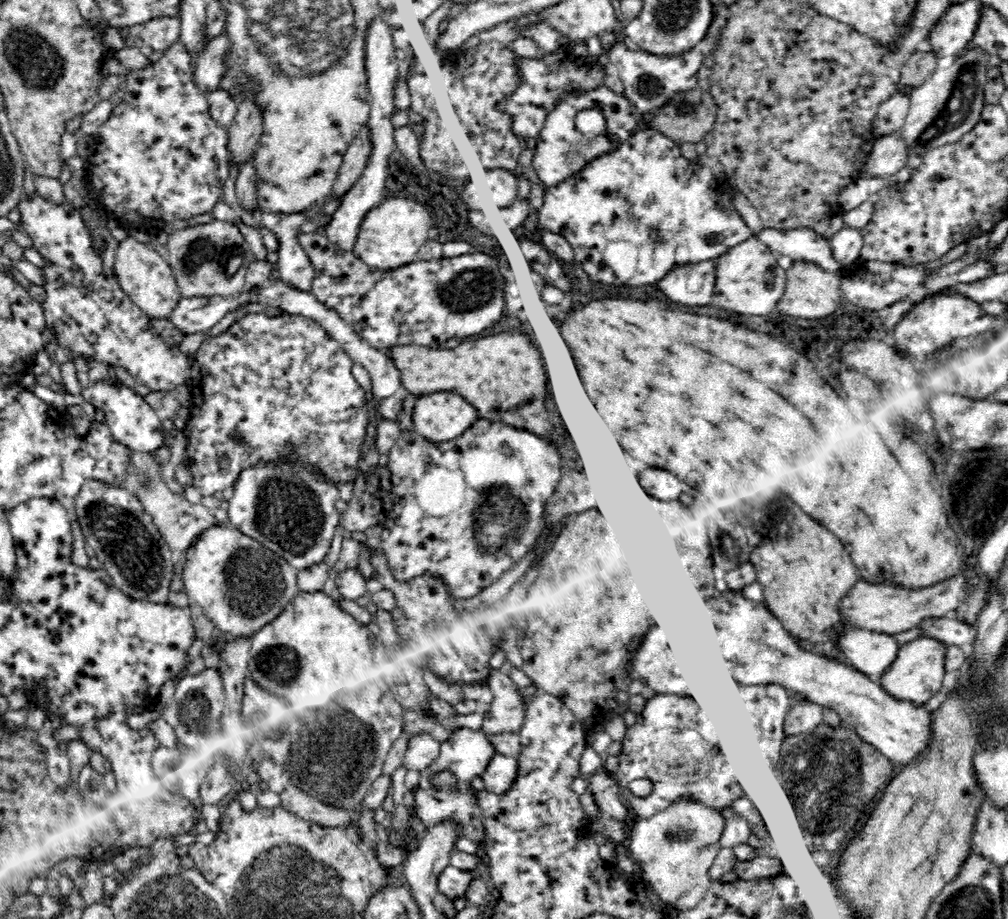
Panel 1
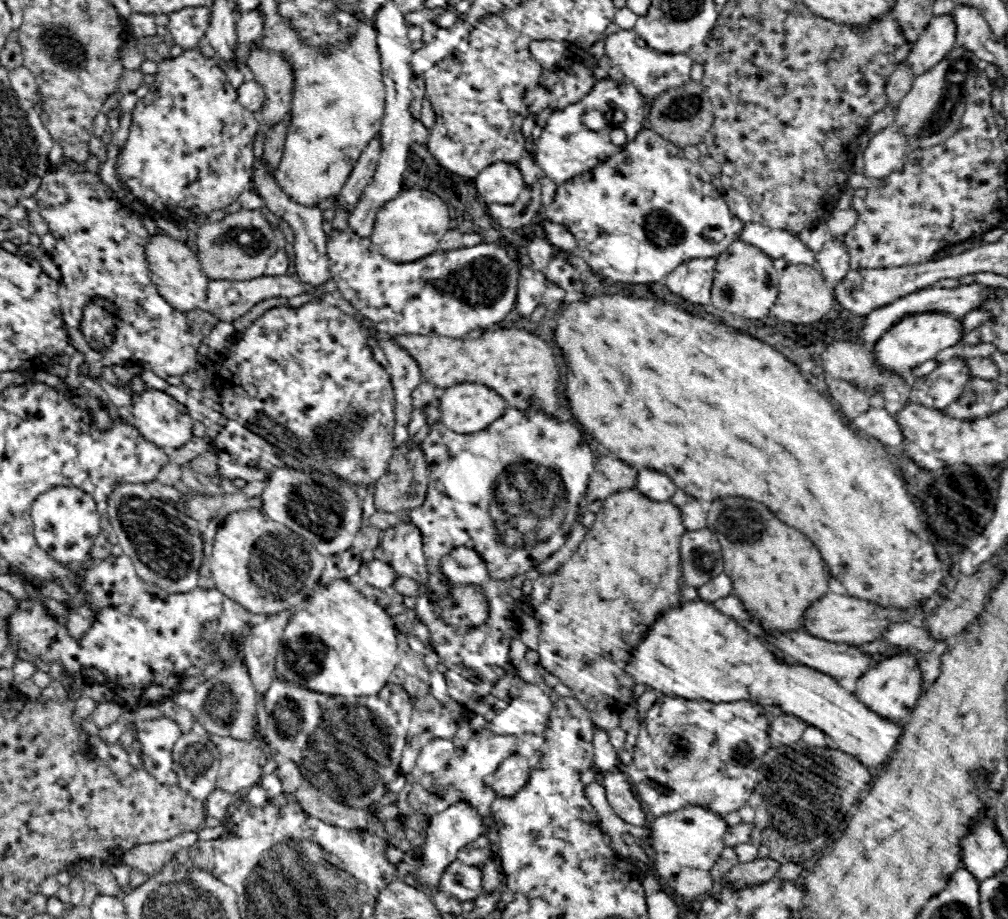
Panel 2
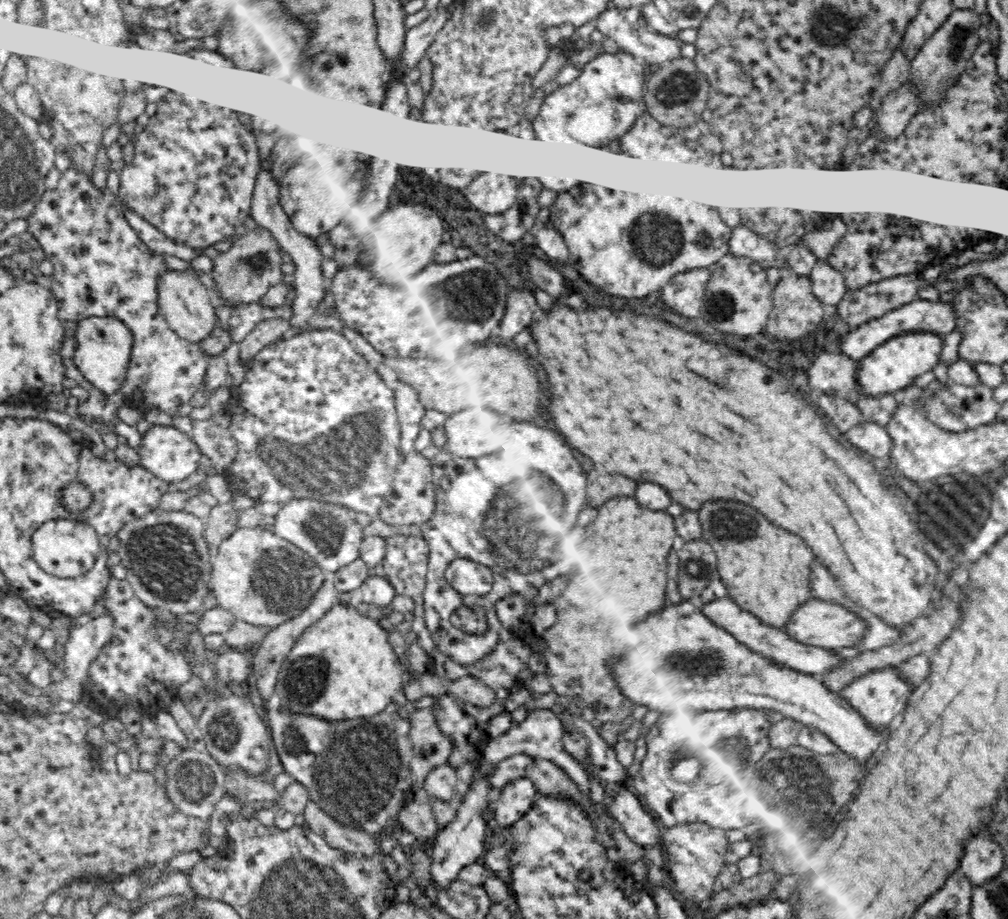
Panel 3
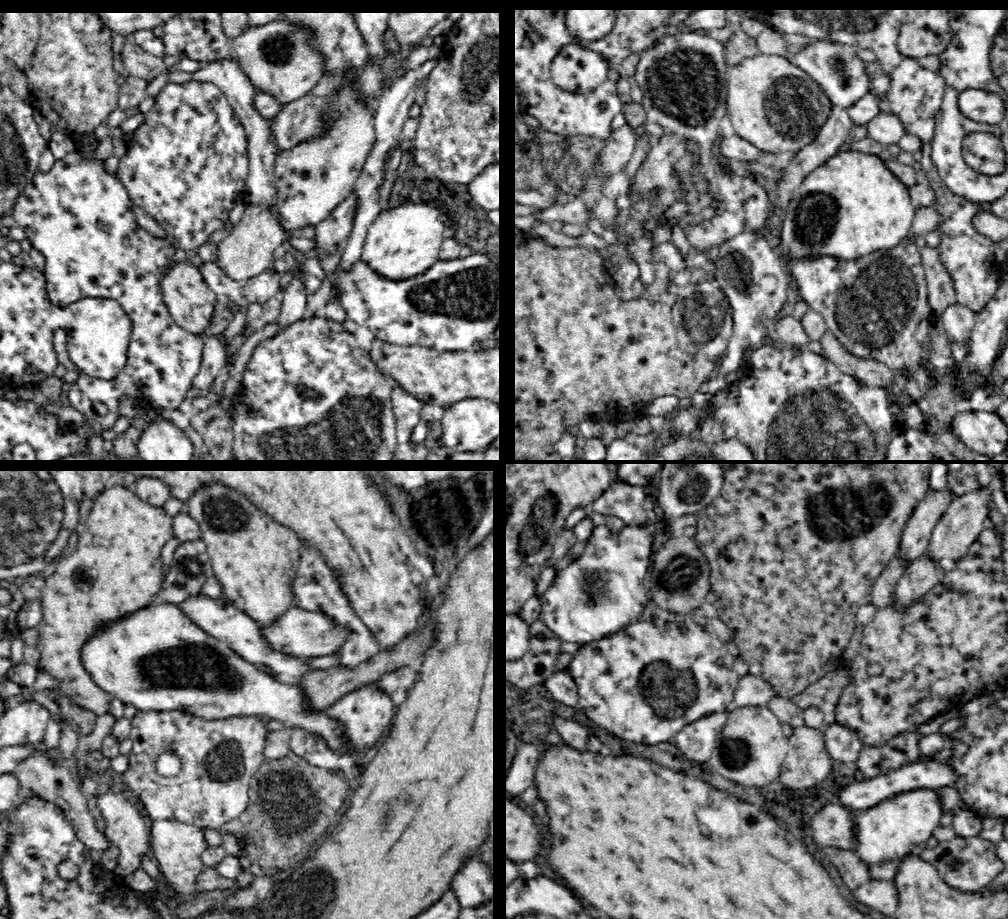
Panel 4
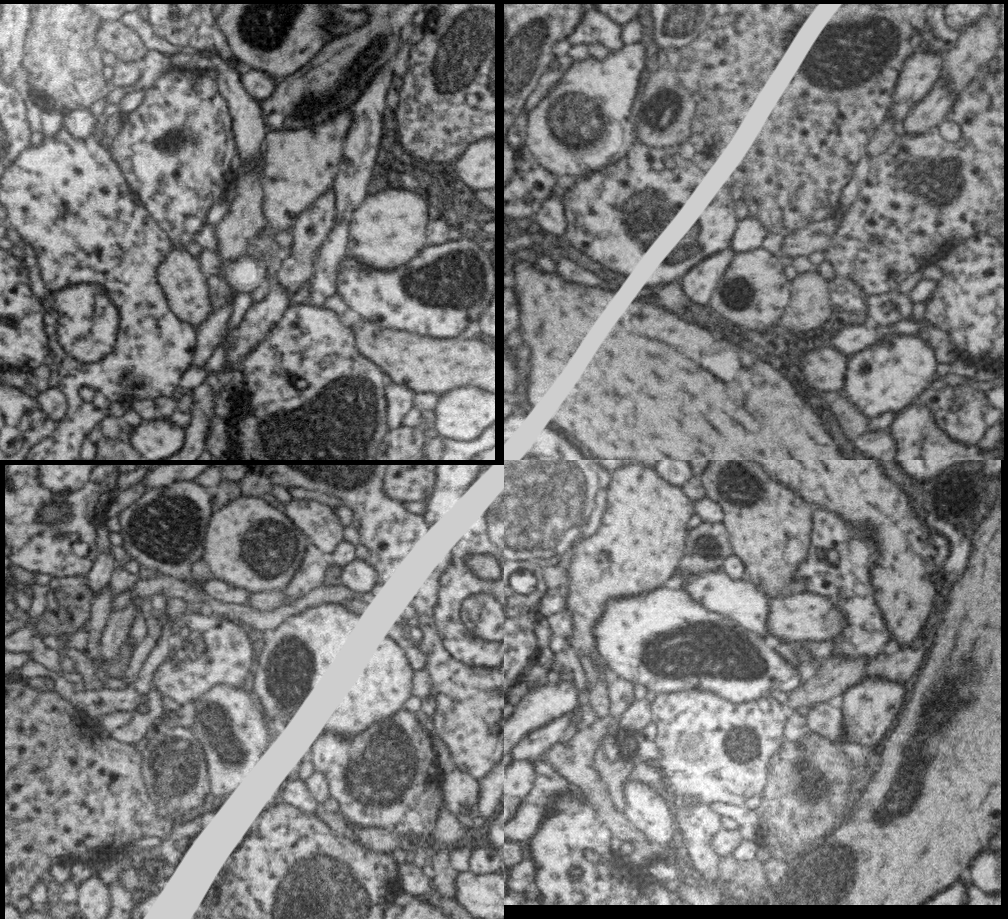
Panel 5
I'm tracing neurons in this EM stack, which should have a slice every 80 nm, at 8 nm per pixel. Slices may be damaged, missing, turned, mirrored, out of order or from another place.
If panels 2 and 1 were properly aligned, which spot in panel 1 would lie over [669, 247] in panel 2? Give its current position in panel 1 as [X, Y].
[669, 248]

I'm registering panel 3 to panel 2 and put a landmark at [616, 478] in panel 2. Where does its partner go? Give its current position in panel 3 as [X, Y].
[607, 491]

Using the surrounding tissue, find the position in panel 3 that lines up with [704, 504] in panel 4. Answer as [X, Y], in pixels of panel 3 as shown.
[700, 20]

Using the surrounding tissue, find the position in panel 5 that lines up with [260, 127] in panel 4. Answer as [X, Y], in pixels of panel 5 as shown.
[244, 109]

